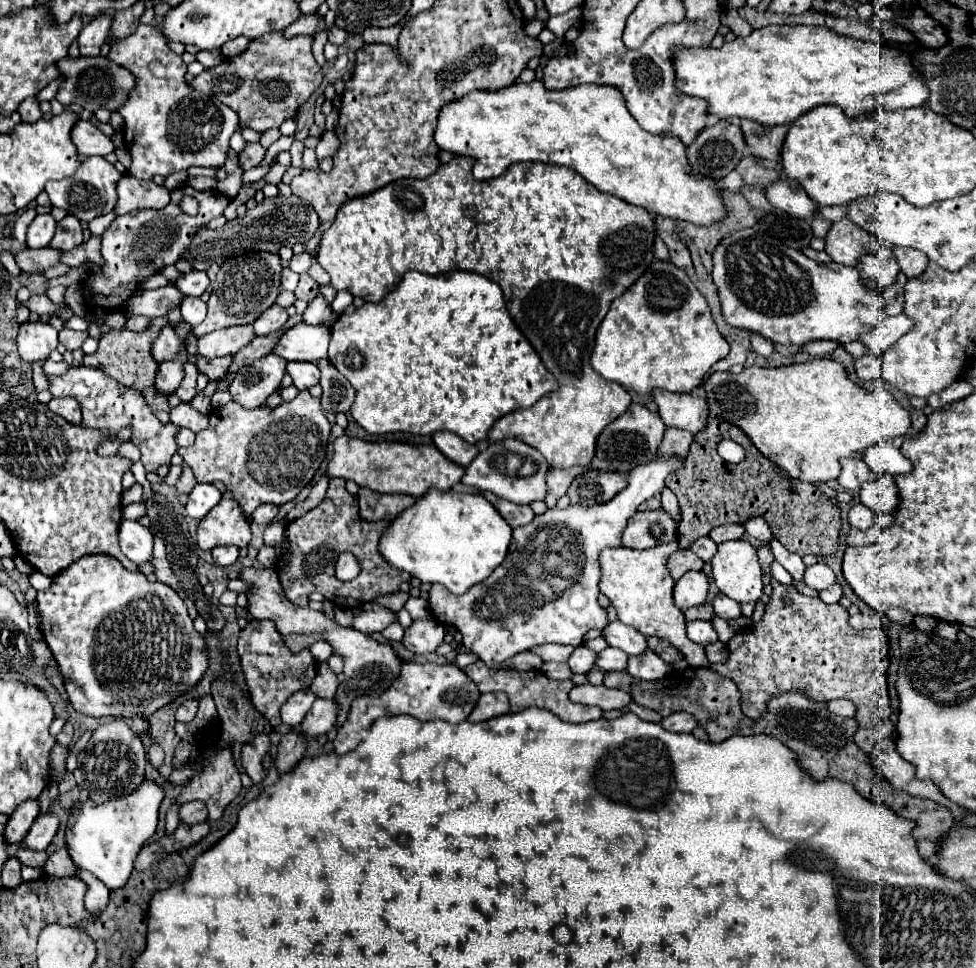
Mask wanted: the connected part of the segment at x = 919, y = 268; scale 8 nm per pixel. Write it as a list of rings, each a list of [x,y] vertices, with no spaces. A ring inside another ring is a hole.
[[[894,247],[892,251],[894,251],[894,255],[896,255],[898,263],[900,263],[902,273],[904,273],[908,279],[918,277],[918,275],[924,273],[924,269],[926,269],[926,265],[928,265],[926,255],[918,253],[916,249],[902,249],[902,247]]]

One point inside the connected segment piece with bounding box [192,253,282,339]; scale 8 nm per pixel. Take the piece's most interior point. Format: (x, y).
(245, 286)

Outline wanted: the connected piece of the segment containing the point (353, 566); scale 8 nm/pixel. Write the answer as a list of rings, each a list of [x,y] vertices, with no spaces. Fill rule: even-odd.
[[[350,552],[341,553],[336,561],[336,577],[342,581],[350,581],[360,573],[360,565]]]

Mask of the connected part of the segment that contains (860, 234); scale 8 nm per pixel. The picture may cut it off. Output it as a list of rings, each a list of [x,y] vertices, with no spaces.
[[[848,217],[834,223],[826,235],[826,253],[832,257],[832,261],[842,265],[858,265],[862,255],[878,251],[880,245],[882,241],[852,225]]]

